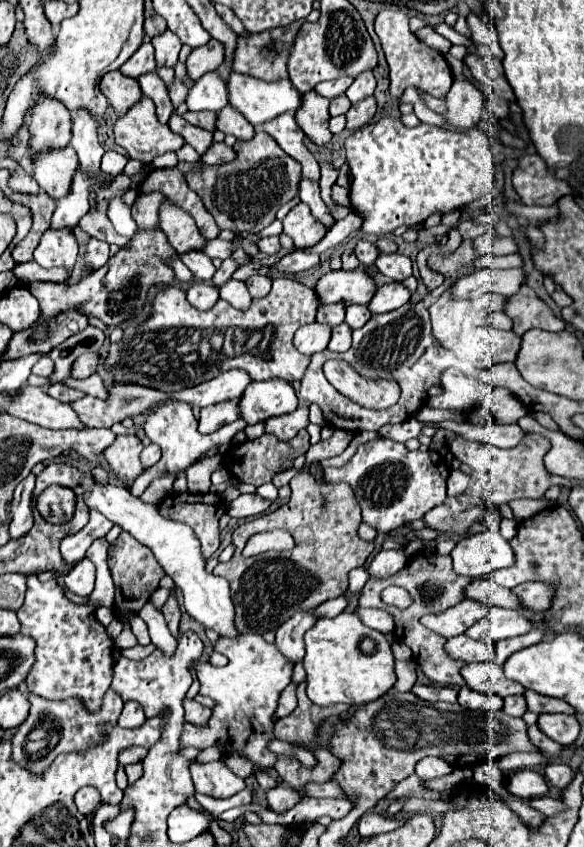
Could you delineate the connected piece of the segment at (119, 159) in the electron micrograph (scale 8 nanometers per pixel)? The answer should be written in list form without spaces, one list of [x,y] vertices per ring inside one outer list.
[[[105,151],[101,160],[101,170],[105,173],[109,173],[116,177],[120,172],[123,171],[125,165],[129,159],[117,151]]]

